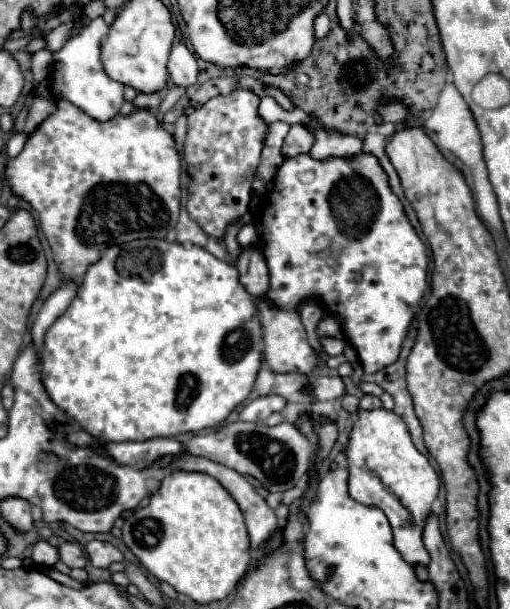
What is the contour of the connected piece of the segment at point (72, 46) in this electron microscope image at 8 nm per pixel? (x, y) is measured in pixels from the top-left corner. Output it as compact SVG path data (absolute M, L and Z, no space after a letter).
M97 17L87 23L81 33L71 37L59 51L53 53L53 69L51 69L51 93L55 99L67 99L89 117L97 121L113 119L123 105L123 85L113 81L99 59L99 49L103 37L109 33L109 25Z

